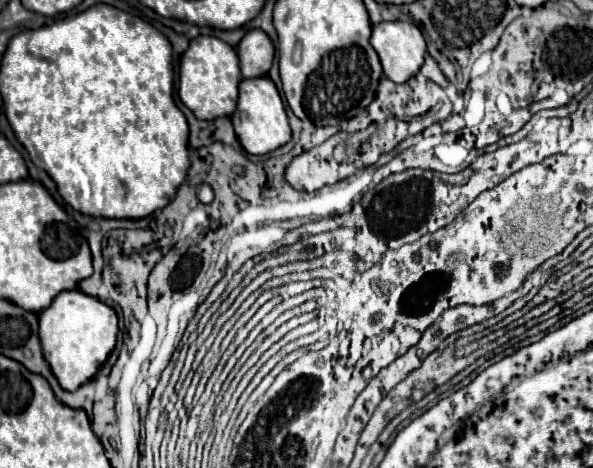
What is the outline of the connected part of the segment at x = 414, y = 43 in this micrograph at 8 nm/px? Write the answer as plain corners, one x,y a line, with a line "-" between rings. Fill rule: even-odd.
388,21
388,23
376,25
372,29
370,43
382,61
384,75
394,83
406,83
410,77
414,77
426,57
426,41
422,33
414,23
408,23
408,21

